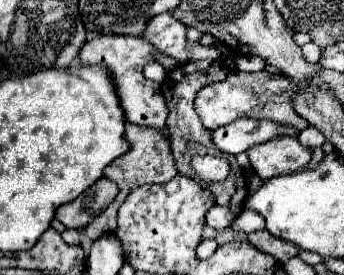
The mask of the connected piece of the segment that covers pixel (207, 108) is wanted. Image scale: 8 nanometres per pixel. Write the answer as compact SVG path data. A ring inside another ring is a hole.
M231 72L227 80L213 82L197 94L195 110L207 130L231 124L237 118L253 118L253 120L271 120L277 124L287 124L297 132L301 132L303 128L307 128L307 120L293 112L291 92L295 92L295 84L287 76L269 72Z

